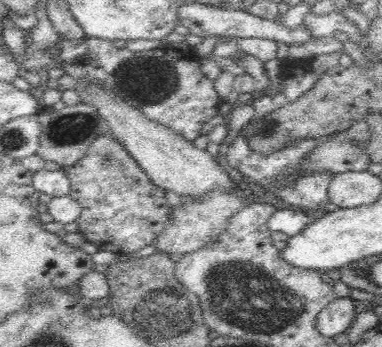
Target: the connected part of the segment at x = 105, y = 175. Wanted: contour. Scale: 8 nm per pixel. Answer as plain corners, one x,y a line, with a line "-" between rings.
105,132
98,136
80,162
62,170
70,180
69,195
82,207
76,220
78,233
94,243
100,252
110,251
120,256
138,252
153,246
166,231
166,222
170,220
166,190
152,183
111,134

